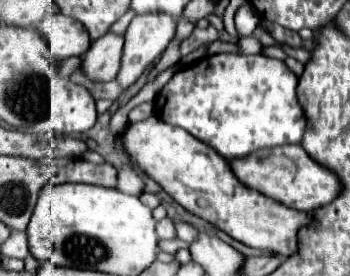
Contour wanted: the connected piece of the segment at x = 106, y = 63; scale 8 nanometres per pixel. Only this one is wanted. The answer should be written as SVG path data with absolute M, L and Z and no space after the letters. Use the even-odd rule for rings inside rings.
M108 31L104 37L92 41L90 49L84 53L82 71L98 83L112 81L120 69L120 53L124 49L124 35Z

